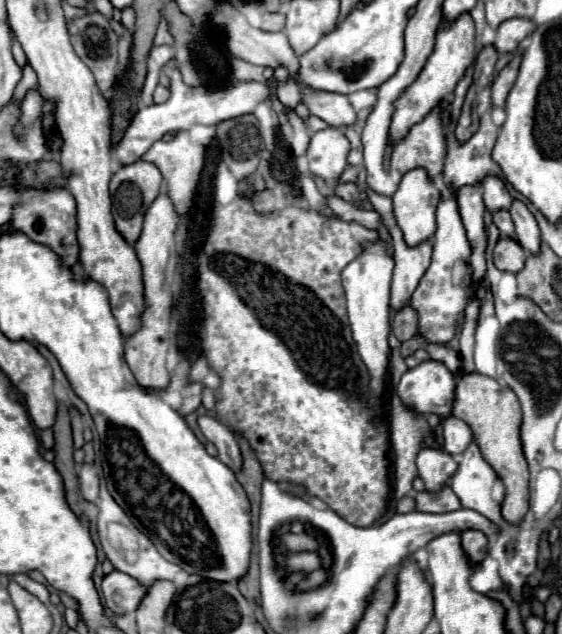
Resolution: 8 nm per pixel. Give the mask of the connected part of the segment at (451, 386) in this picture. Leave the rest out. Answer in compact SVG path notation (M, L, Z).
M430 358L402 376L398 396L418 414L432 412L448 418L452 416L456 382L458 376L454 372L450 372L442 362Z

